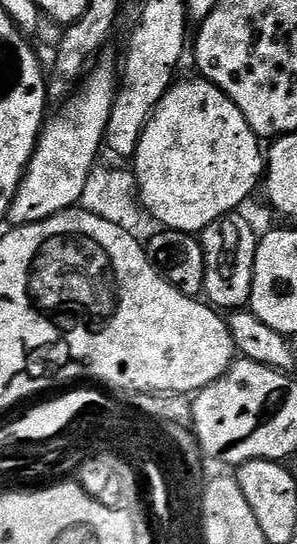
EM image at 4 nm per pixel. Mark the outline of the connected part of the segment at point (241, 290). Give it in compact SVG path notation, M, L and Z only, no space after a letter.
M243 214L222 216L205 230L205 278L203 292L206 299L216 309L239 310L250 301L251 283L253 282L253 266L255 251L259 245L259 236L255 228Z

